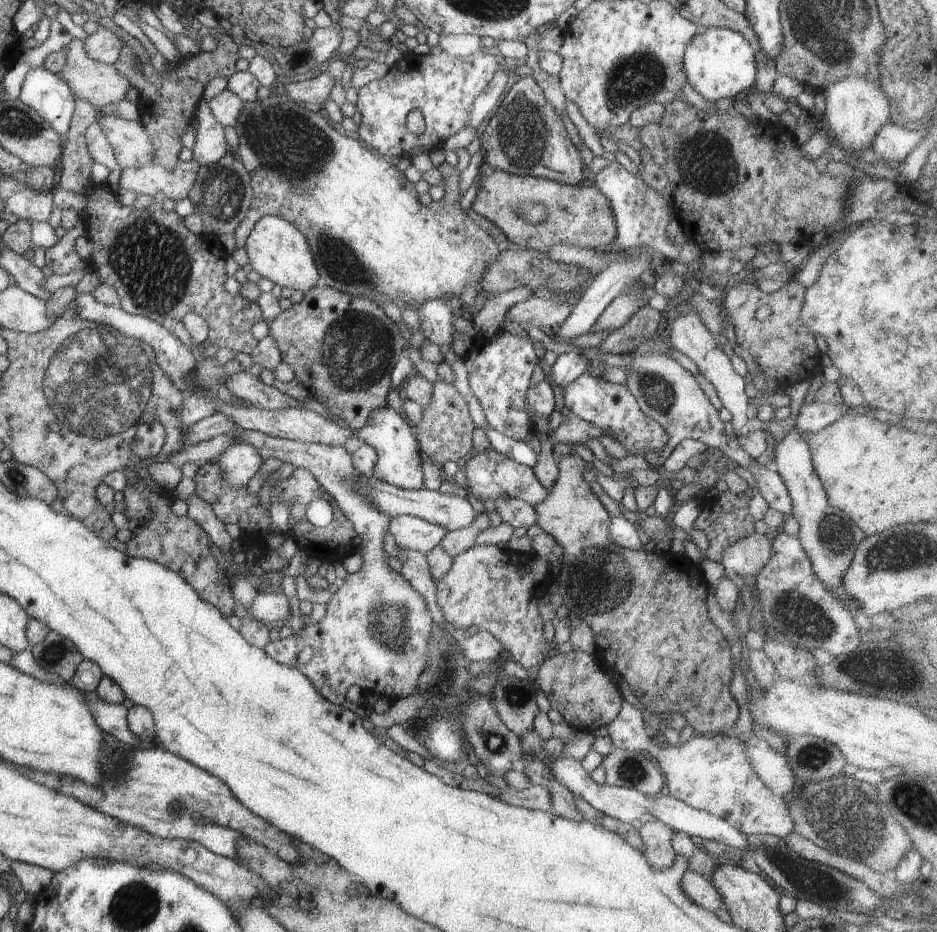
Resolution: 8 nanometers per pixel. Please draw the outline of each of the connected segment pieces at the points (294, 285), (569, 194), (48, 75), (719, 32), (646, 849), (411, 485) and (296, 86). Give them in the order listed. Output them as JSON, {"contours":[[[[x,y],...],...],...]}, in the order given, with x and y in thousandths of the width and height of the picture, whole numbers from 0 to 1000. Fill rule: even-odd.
{"contours":[[[[290,231],[281,232],[267,248],[261,262],[266,282],[279,298],[324,314],[340,306],[340,292],[330,260],[309,237]]],[[[519,175],[513,178],[514,193],[511,205],[503,219],[504,223],[517,234],[521,234],[538,249],[542,258],[553,262],[555,266],[572,267],[580,271],[585,271],[591,262],[617,263],[629,267],[649,267],[655,260],[658,252],[658,242],[655,234],[655,226],[651,221],[651,216],[636,197],[625,194],[621,198],[605,198],[587,192],[576,190],[560,190],[545,188],[544,186],[526,181]],[[564,218],[576,218],[582,223],[583,234],[574,237],[574,240],[561,238],[555,227]]],[[[45,71],[30,76],[20,106],[69,147],[81,116],[80,104],[78,94],[62,78]]],[[[756,29],[740,39],[729,60],[732,87],[755,108],[785,106],[801,98],[808,76],[808,56],[789,34],[773,29]]],[[[704,881],[687,883],[680,892],[686,903],[686,915],[692,927],[697,932],[714,932],[723,917],[716,900],[723,892]]],[[[410,436],[399,439],[386,459],[380,462],[385,476],[396,479],[402,485],[398,511],[408,517],[432,525],[450,525],[450,498],[453,490],[447,483],[447,476],[442,466],[441,455],[430,445]]],[[[346,75],[336,85],[324,86],[323,88],[306,88],[304,99],[309,107],[314,109],[333,109],[344,114],[353,94],[360,87],[354,80]]]]}

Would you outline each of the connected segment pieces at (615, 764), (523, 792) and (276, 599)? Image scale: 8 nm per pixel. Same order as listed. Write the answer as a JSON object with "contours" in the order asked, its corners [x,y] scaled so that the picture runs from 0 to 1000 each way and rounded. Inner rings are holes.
{"contours":[[[[655,803],[649,811],[644,812],[642,822],[646,826],[647,842],[677,847],[689,855],[703,854],[709,845],[708,828],[703,820],[695,811],[686,810],[681,806]]],[[[566,842],[560,847],[541,844],[531,847],[530,857],[550,866],[571,870],[588,871],[588,856],[586,850],[574,842]]],[[[302,635],[277,636],[270,642],[270,647],[266,651],[273,665],[283,670],[306,667],[309,662],[309,646]]]]}

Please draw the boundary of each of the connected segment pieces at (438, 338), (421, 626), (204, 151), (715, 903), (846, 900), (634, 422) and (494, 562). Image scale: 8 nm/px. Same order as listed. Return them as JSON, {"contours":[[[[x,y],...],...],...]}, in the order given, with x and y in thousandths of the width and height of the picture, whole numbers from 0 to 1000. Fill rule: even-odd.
{"contours":[[[[461,321],[447,328],[445,334],[455,365],[478,377],[485,365],[485,339],[477,326],[470,321]]],[[[254,458],[244,461],[239,468],[251,471],[254,475],[269,477],[279,487],[281,494],[295,491],[301,496],[311,496],[317,503],[330,504],[343,519],[343,524],[360,539],[364,549],[377,562],[386,578],[384,594],[387,604],[385,609],[381,614],[372,616],[361,627],[362,633],[356,636],[353,646],[348,649],[348,661],[338,668],[329,663],[326,674],[318,681],[288,688],[283,693],[284,702],[296,711],[308,715],[324,723],[335,735],[339,745],[358,756],[366,755],[368,745],[376,734],[382,734],[390,744],[401,744],[408,749],[420,749],[420,747],[429,749],[438,746],[443,739],[445,727],[449,724],[451,717],[455,717],[455,711],[458,708],[456,693],[463,667],[453,641],[410,601],[412,591],[409,587],[409,577],[411,570],[415,567],[416,557],[393,535],[384,532],[375,524],[378,514],[391,512],[377,501],[375,487],[367,480],[298,471],[277,462],[255,460]]],[[[218,107],[212,109],[208,127],[212,135],[208,157],[205,160],[206,170],[213,177],[227,177],[245,162],[245,157],[241,155],[239,136],[231,129],[223,111]]],[[[733,932],[727,944],[727,952],[732,961],[749,974],[763,979],[771,972],[769,959],[765,957],[759,942],[755,939],[741,937]]],[[[794,896],[799,908],[799,917],[815,935],[819,944],[826,953],[836,959],[848,964],[864,966],[879,974],[880,980],[894,982],[896,979],[911,979],[911,981],[931,982],[936,974],[946,971],[946,964],[924,951],[917,944],[911,944],[904,938],[869,924],[860,923],[850,916],[837,899],[826,896]]],[[[623,398],[601,418],[602,433],[608,444],[637,457],[660,473],[670,488],[681,490],[698,484],[707,484],[714,473],[713,465],[695,446],[687,444],[678,425],[668,413],[647,409]]],[[[528,584],[506,585],[483,599],[480,612],[466,624],[465,644],[478,671],[486,675],[510,672],[530,685],[543,704],[562,718],[589,704],[591,690],[581,685],[581,666],[574,659],[578,639],[594,622],[586,616],[586,603],[566,593],[539,590]]]]}

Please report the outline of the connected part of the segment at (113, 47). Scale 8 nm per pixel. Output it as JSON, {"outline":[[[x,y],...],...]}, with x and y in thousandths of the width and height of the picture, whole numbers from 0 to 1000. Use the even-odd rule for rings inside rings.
{"outline":[[[107,29],[89,44],[92,58],[101,65],[122,70],[133,45],[116,30]]]}

